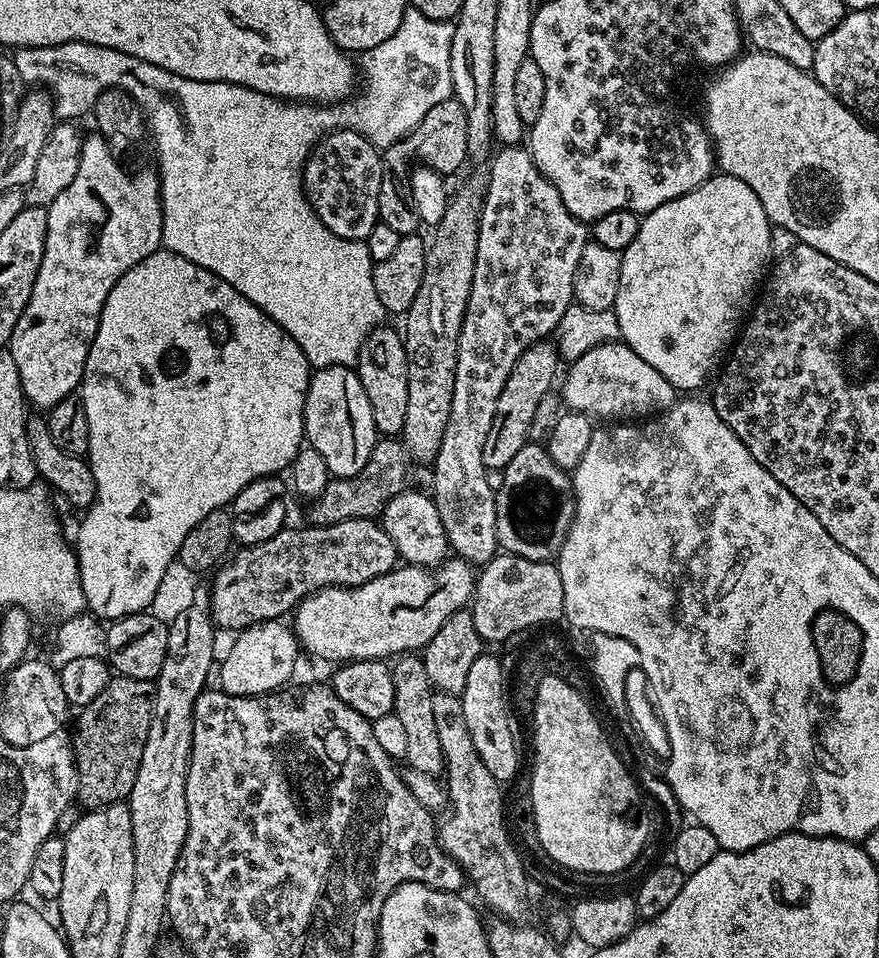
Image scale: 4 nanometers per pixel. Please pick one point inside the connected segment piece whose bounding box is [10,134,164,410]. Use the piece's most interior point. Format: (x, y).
(104, 223)

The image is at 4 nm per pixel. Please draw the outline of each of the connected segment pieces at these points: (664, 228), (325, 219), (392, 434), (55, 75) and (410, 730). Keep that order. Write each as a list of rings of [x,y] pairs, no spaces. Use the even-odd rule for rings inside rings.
[[[713,174],[708,177],[706,182],[702,182],[702,186],[690,190],[690,194],[682,194],[682,198],[674,198],[670,202],[658,206],[653,212],[647,213],[641,219],[638,238],[634,238],[634,242],[630,242],[630,246],[620,257],[618,298],[614,309],[620,327],[619,339],[627,344],[630,350],[634,350],[634,354],[638,354],[638,358],[646,358],[646,362],[650,362],[650,366],[654,366],[654,370],[658,370],[658,374],[662,374],[662,378],[666,378],[666,382],[670,382],[673,388],[683,390],[683,388],[702,387],[707,382],[708,375],[710,375],[710,380],[713,373],[717,371],[718,365],[725,359],[726,353],[735,345],[742,331],[742,325],[765,283],[766,273],[769,271],[770,261],[773,259],[770,246],[772,230],[773,225],[768,219],[766,210],[762,206],[762,202],[758,202],[758,194],[754,194],[754,190],[750,190],[750,186],[746,186],[746,182],[727,174]]]
[[[337,130],[331,133],[323,141],[322,152],[323,148],[324,157],[321,158],[320,164],[319,159],[313,158],[309,160],[308,167],[304,170],[306,191],[309,197],[314,198],[314,207],[322,218],[322,222],[334,235],[347,240],[367,241],[370,230],[374,230],[374,226],[380,219],[378,194],[384,177],[384,162],[381,153],[367,138],[347,130]]]
[[[381,326],[369,336],[360,351],[354,371],[370,398],[370,410],[374,414],[374,426],[384,438],[396,438],[403,433],[406,422],[406,394],[408,393],[408,359],[404,349],[404,338],[399,331]]]
[[[66,42],[45,48],[17,48],[11,53],[11,58],[14,66],[18,66],[18,74],[22,74],[25,85],[48,86],[44,84],[53,84],[56,87],[56,92],[54,91],[56,115],[64,122],[75,121],[77,119],[75,116],[88,116],[93,111],[100,92],[106,91],[111,85],[120,85],[139,98],[140,88],[148,81],[148,72],[150,71],[150,64],[144,60],[139,60],[113,48],[99,48],[86,42]]]
[[[404,654],[395,661],[392,668],[394,678],[394,715],[402,721],[406,729],[406,754],[403,759],[408,768],[428,772],[439,777],[444,772],[442,745],[438,742],[438,730],[434,727],[433,687],[424,669],[424,661],[419,655]],[[400,660],[400,661],[399,661]]]

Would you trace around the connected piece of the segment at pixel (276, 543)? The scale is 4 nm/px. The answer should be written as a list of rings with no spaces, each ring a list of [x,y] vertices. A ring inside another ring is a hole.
[[[375,519],[347,520],[337,524],[307,527],[286,526],[278,534],[274,534],[274,538],[266,538],[266,542],[241,547],[236,557],[233,555],[227,563],[215,569],[211,577],[210,615],[217,629],[241,630],[263,620],[279,620],[287,617],[287,612],[289,615],[305,598],[313,596],[323,588],[361,588],[366,582],[384,576],[397,567],[398,557],[394,542]]]

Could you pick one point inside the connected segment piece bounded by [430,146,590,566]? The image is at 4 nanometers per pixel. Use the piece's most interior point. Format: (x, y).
(528, 247)

